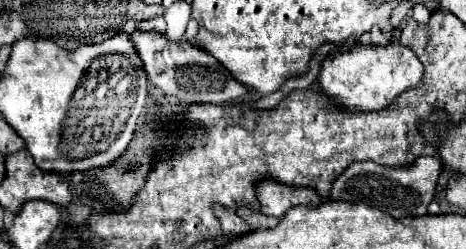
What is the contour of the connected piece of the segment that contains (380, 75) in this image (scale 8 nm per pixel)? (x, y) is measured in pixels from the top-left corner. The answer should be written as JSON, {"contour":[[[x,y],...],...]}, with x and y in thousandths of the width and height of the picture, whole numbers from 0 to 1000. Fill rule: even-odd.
{"contour":[[[863,177],[768,185],[760,209],[700,233],[691,249],[682,345],[704,394],[717,394],[708,418],[721,434],[738,426],[751,450],[798,450],[837,426],[854,378],[893,345],[906,321],[906,297],[906,249],[880,193]]]}

